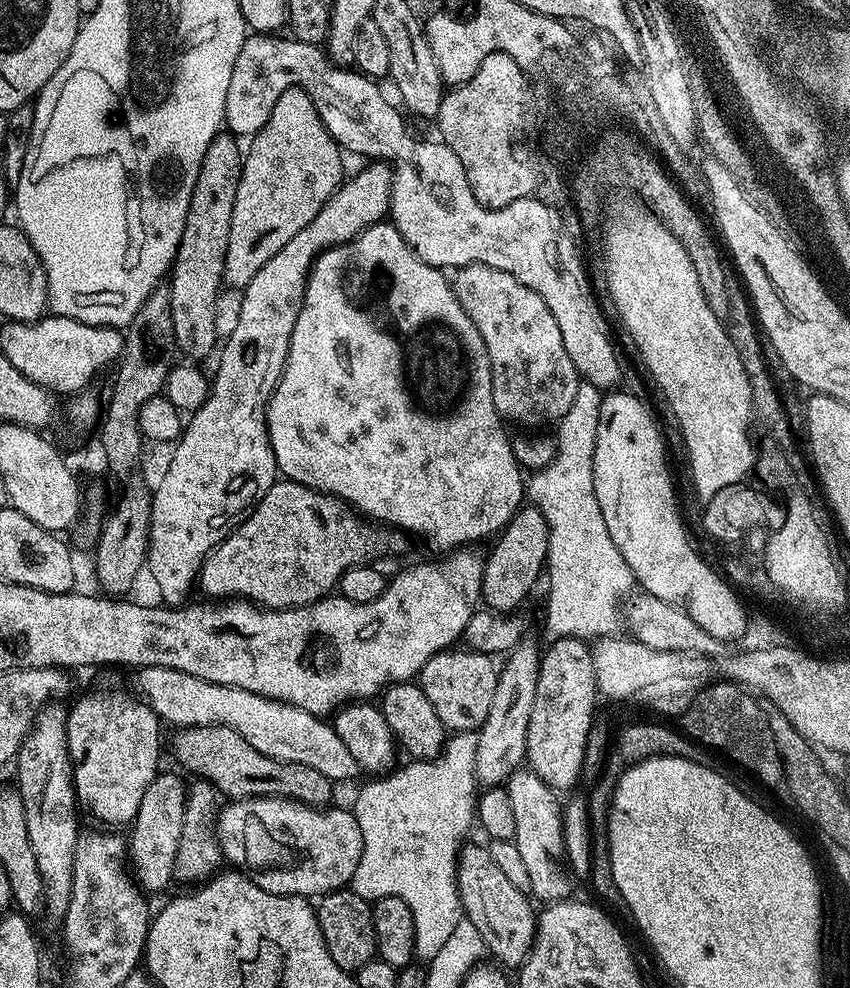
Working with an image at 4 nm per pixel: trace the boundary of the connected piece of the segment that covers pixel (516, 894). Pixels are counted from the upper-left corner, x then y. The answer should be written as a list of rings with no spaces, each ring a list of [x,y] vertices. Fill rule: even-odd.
[[[468,860],[465,864],[463,861],[463,878],[457,879],[457,894],[461,898],[463,915],[474,922],[478,934],[482,934],[487,955],[493,956],[497,965],[508,970],[519,969],[527,960],[536,937],[537,913],[534,908],[532,912],[533,901],[522,890],[518,890],[518,886],[506,882],[498,874],[491,874],[485,880],[475,880],[479,872],[480,868],[474,861]]]

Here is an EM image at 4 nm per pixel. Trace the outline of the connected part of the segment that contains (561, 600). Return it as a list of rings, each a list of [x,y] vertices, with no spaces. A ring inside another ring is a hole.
[[[587,382],[581,383],[578,394],[574,394],[574,403],[571,404],[570,410],[566,410],[566,414],[559,420],[558,427],[555,429],[557,432],[554,432],[554,439],[556,441],[556,453],[554,454],[554,458],[542,469],[543,475],[552,476],[555,472],[561,472],[564,477],[552,476],[549,480],[529,479],[526,484],[527,499],[531,501],[535,507],[539,508],[542,518],[546,518],[546,526],[548,527],[548,559],[546,561],[548,605],[544,608],[544,628],[548,632],[556,632],[552,634],[571,634],[577,638],[589,638],[588,636],[592,636],[591,638],[599,638],[601,636],[617,635],[617,633],[621,631],[620,628],[622,628],[622,605],[625,603],[629,593],[633,591],[631,588],[634,588],[630,566],[626,566],[626,558],[622,558],[618,546],[614,546],[614,538],[610,538],[610,530],[606,530],[606,518],[602,518],[602,506],[598,506],[598,494],[594,494],[594,442],[598,438],[598,418],[600,417],[601,399],[601,389]],[[568,452],[576,452],[576,460],[564,460],[567,458]]]

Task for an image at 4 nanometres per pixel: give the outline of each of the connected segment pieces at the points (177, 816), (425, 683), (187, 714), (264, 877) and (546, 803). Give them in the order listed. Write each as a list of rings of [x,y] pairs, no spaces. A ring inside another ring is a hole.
[[[167,770],[161,771],[146,786],[146,794],[142,794],[142,806],[138,806],[136,819],[130,825],[132,837],[127,837],[128,860],[130,861],[131,871],[134,873],[134,880],[137,885],[157,884],[164,888],[168,883],[174,880],[174,858],[178,854],[178,842],[182,838],[182,826],[184,825],[184,798],[186,795],[185,781],[180,781],[178,777]]]
[[[471,650],[456,651],[434,654],[434,658],[422,666],[418,683],[426,698],[430,698],[430,706],[434,706],[434,714],[438,714],[445,729],[453,733],[476,732],[486,722],[486,714],[490,714],[498,668],[491,656]]]
[[[162,666],[139,669],[138,676],[140,676],[141,692],[139,695],[165,725],[172,724],[171,726],[176,728],[226,726],[230,730],[242,734],[242,738],[246,738],[246,742],[250,742],[250,746],[254,746],[254,750],[258,750],[258,754],[266,754],[270,758],[281,760],[284,764],[310,766],[310,770],[318,770],[318,774],[326,774],[326,778],[333,782],[348,780],[352,775],[357,775],[358,769],[354,758],[351,757],[350,750],[346,750],[342,738],[338,738],[338,734],[332,729],[331,723],[327,719],[310,714],[305,708],[299,708],[293,704],[283,704],[277,700],[254,694],[250,690],[206,682],[202,678],[194,678],[185,672],[170,670]]]
[[[249,796],[247,800],[232,800],[225,803],[216,817],[216,841],[220,844],[220,855],[225,861],[228,860],[233,869],[239,870],[250,877],[262,890],[266,890],[270,896],[290,896],[293,898],[319,898],[326,892],[335,892],[348,886],[352,875],[358,867],[358,860],[362,857],[362,834],[359,833],[358,822],[351,811],[344,808],[332,808],[333,806],[321,806],[312,808],[297,800],[288,800],[285,796]]]
[[[517,770],[506,781],[506,787],[514,809],[514,842],[518,846],[518,855],[525,862],[526,874],[530,877],[531,895],[537,901],[540,899],[540,902],[569,899],[573,895],[574,877],[565,859],[564,818],[561,801],[556,801],[557,793],[531,770]]]

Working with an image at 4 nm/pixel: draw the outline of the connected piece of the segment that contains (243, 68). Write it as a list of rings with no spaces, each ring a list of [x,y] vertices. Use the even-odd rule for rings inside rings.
[[[252,34],[245,39],[242,50],[238,50],[238,62],[230,77],[230,90],[226,90],[224,122],[227,131],[237,138],[256,136],[258,130],[266,126],[268,110],[279,93],[293,86],[306,89],[326,130],[345,153],[368,155],[368,158],[396,156],[392,174],[390,220],[419,260],[441,270],[465,268],[468,264],[485,264],[506,274],[514,274],[514,278],[522,280],[522,262],[512,262],[512,254],[506,254],[506,222],[496,222],[496,206],[489,207],[474,198],[472,182],[466,178],[466,170],[462,170],[458,154],[454,154],[454,150],[450,150],[450,146],[439,139],[420,141],[408,136],[408,128],[400,117],[401,109],[395,103],[392,105],[380,93],[376,85],[379,83],[373,77],[365,76],[363,72],[348,66],[333,64],[319,44],[307,44],[295,38],[283,40],[282,37],[280,34]]]

